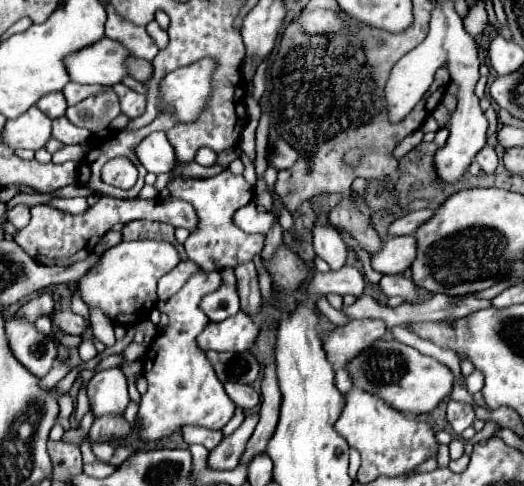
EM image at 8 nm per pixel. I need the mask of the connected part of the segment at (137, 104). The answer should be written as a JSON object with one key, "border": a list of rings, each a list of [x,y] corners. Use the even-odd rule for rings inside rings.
{"border":[[[121,83],[115,85],[113,89],[115,89],[117,97],[119,97],[121,113],[125,113],[129,119],[135,119],[145,111],[145,95],[143,93],[137,93],[137,91],[121,85]]]}

